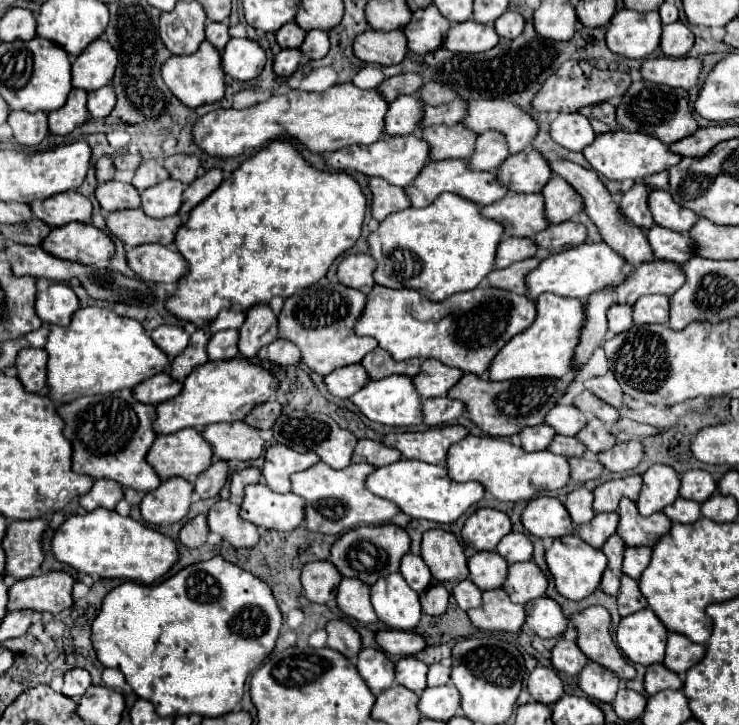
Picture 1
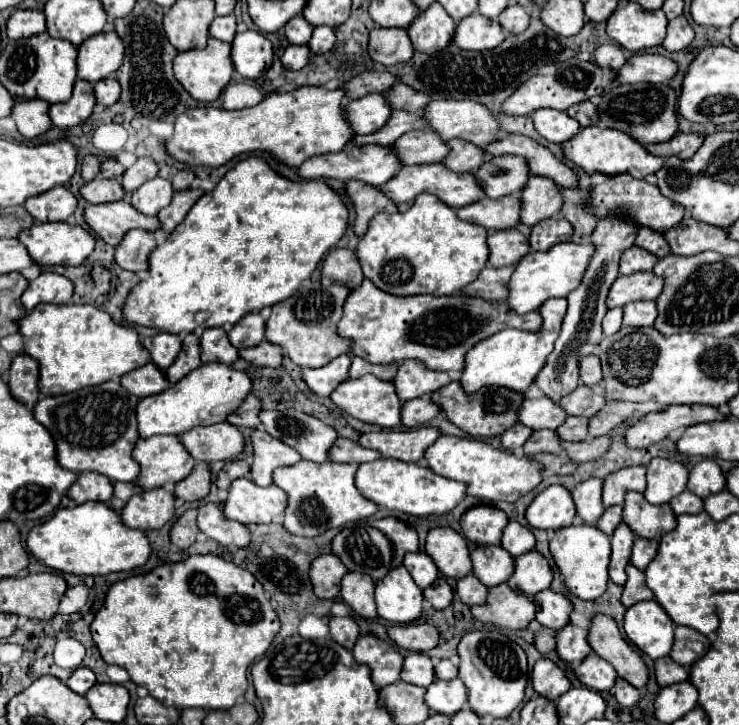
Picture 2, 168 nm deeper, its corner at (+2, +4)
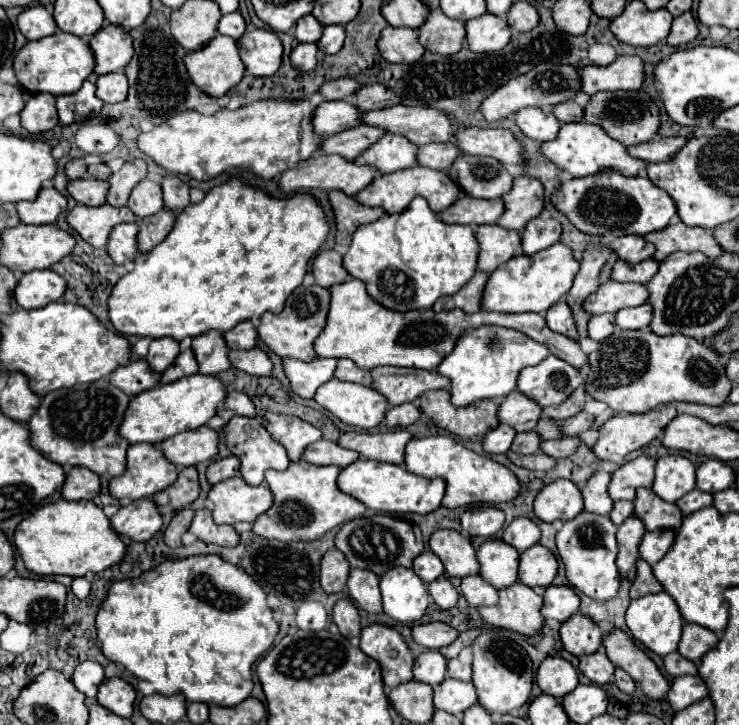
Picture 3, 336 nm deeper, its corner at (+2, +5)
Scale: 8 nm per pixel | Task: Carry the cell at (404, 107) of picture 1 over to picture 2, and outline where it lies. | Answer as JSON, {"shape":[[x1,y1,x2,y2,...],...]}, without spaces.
{"shape":[[366,94,364,98,360,100,350,100,344,104,344,116,346,116,346,122,350,124,352,132,354,134,372,134,376,132,380,126,386,124,386,120,390,118,392,110,388,106,388,100,384,94]]}

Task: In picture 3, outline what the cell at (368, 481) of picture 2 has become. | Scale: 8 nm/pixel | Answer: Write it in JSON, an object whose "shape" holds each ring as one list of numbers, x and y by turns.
{"shape":[[360,459,348,467,342,469,338,477,338,487,342,491,348,491,348,495,362,501,366,507,390,513,390,515,402,515,402,513,432,513,440,507,446,491,446,483,442,479,426,479,416,473,406,471,402,465,392,463,378,463,370,459]]}

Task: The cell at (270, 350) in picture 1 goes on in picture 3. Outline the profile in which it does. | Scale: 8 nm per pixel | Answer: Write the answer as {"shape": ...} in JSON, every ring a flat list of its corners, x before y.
{"shape":[[248,349,248,351,230,351,232,367,250,373,250,375,270,375,272,373,272,361,270,357,260,349]]}

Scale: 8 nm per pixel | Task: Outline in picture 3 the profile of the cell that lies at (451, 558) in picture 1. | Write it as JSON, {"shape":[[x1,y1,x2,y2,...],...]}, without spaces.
{"shape":[[450,529,434,531,430,537,430,547,440,557,450,577,476,575,480,569,470,539,458,531]]}

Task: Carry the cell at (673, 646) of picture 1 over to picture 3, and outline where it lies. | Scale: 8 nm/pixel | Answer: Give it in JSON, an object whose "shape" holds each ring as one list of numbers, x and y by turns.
{"shape":[[684,623,682,637,678,643,678,653,690,661,698,661,708,649,718,643,718,635,696,623]]}

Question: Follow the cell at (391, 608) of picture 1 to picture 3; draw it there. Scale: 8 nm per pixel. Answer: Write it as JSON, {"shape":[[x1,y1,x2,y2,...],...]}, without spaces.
{"shape":[[394,567,380,577,384,613,400,623,414,623,428,607,428,591,420,577,406,567]]}

